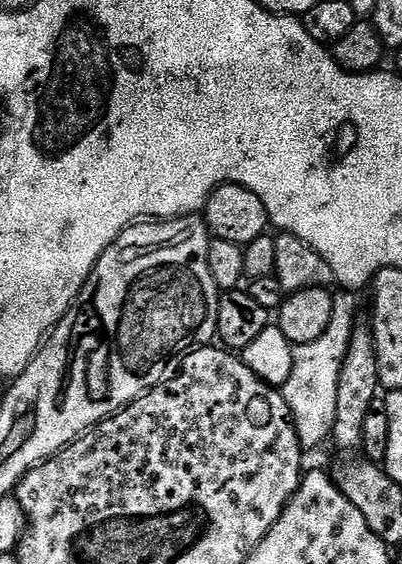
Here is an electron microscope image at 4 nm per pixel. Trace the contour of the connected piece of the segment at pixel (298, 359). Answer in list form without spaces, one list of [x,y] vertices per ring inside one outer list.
[[[350,292],[334,294],[332,319],[327,331],[320,339],[311,344],[292,348],[292,372],[288,376],[281,392],[286,397],[290,414],[294,417],[294,427],[298,433],[298,443],[303,451],[314,450],[322,441],[329,439],[334,432],[336,420],[336,388],[340,384],[340,368],[351,343],[352,332],[356,325],[356,308],[358,302]]]

